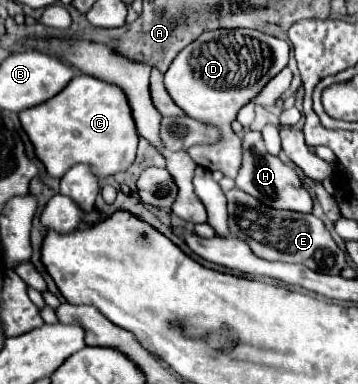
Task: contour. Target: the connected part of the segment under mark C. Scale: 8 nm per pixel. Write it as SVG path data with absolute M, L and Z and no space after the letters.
M77 74L51 100L19 112L19 120L51 178L61 178L73 164L85 164L99 180L105 180L127 170L135 160L139 136L125 94L95 76Z

